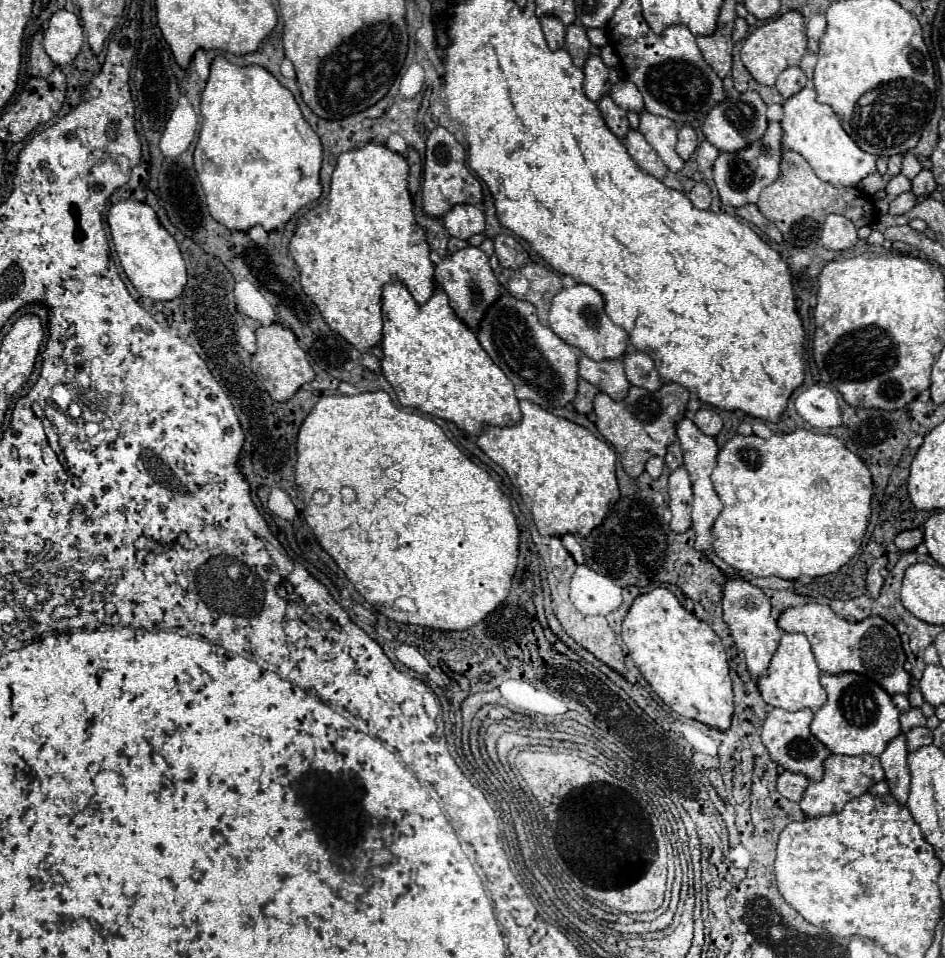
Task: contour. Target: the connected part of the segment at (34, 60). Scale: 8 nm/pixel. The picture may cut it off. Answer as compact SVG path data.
M36 32L30 44L30 72L32 76L46 78L54 70L54 62L48 58L42 46L42 32Z

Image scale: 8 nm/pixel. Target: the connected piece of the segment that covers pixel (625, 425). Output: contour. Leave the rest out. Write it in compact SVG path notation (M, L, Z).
M674 382L664 384L658 392L648 392L644 388L632 386L624 402L614 402L612 398L608 398L608 394L602 392L596 394L594 414L598 432L604 436L606 442L610 442L616 448L624 472L628 476L638 478L644 472L644 464L648 462L648 458L666 456L666 448L672 442L676 442L676 424L686 414L688 398L690 398L688 390Z

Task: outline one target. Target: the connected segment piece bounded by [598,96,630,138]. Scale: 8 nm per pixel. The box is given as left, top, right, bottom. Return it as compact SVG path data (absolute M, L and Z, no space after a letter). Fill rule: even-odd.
M604 96L600 102L598 102L598 108L606 120L606 126L618 136L618 138L624 138L628 132L630 132L630 124L628 124L628 118L626 118L626 112L616 106L612 102L610 96Z

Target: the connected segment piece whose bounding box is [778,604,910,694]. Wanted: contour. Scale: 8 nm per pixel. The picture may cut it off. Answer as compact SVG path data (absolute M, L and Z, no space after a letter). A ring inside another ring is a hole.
M804 604L788 608L780 614L778 626L784 632L802 632L810 640L816 664L826 674L860 672L876 680L888 694L908 694L910 674L904 670L904 650L900 654L900 636L896 628L880 616L870 616L862 622L850 624L836 616L826 604Z

